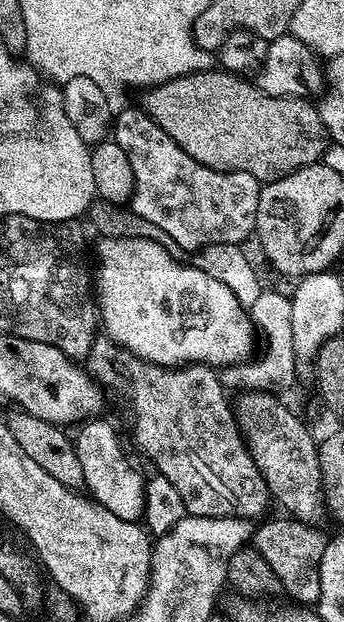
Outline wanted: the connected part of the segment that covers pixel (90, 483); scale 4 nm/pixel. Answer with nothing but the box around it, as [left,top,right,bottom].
[75,419,146,521]

